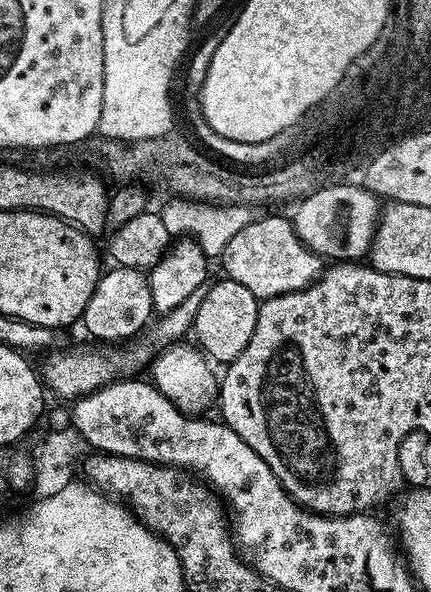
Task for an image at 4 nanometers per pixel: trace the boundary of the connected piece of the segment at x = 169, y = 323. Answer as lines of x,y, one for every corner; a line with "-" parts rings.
209,277
193,291
193,295
178,304
173,312
161,315
150,329
127,341
125,344
92,344
96,346
72,346
69,350
53,349
45,353
42,381
49,391
52,390
60,398
85,398
95,390
102,389
112,382
139,375
139,371
147,369
160,350
167,345
179,343
187,333
191,333
199,305
206,300
206,295
213,287
214,280

